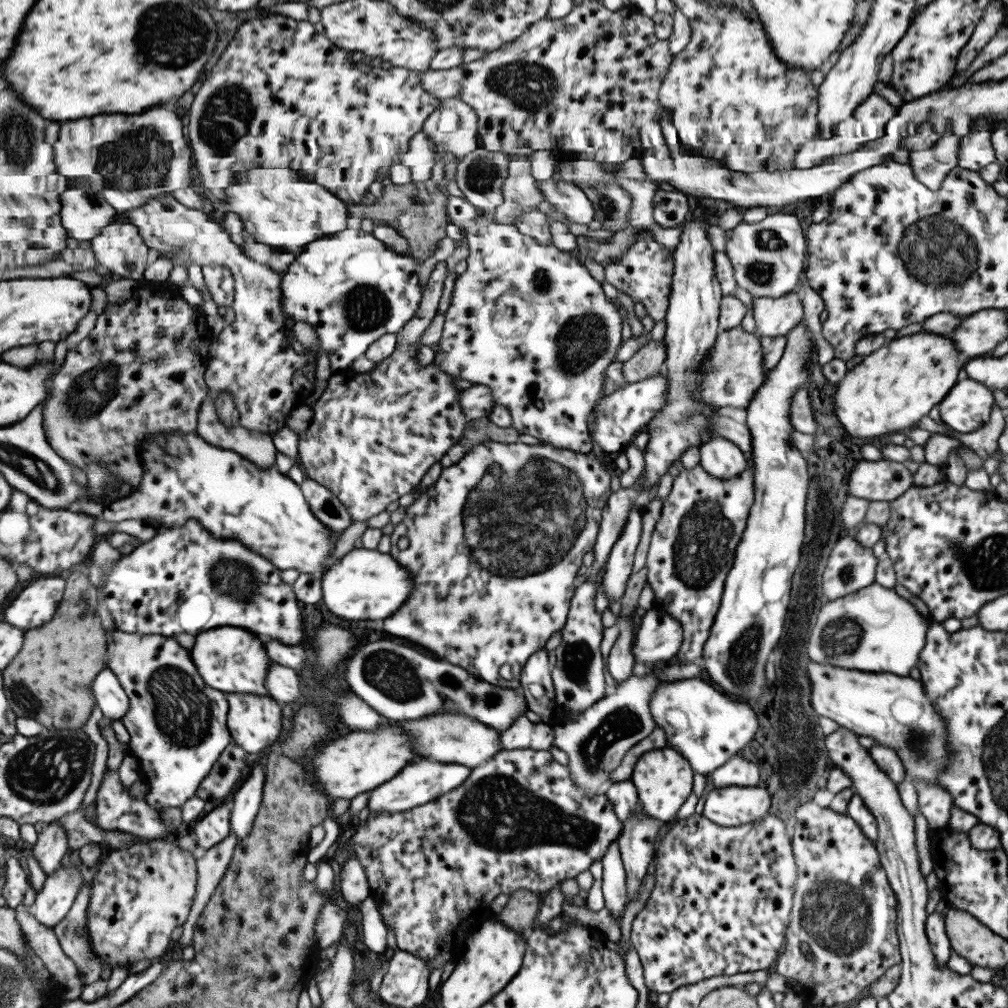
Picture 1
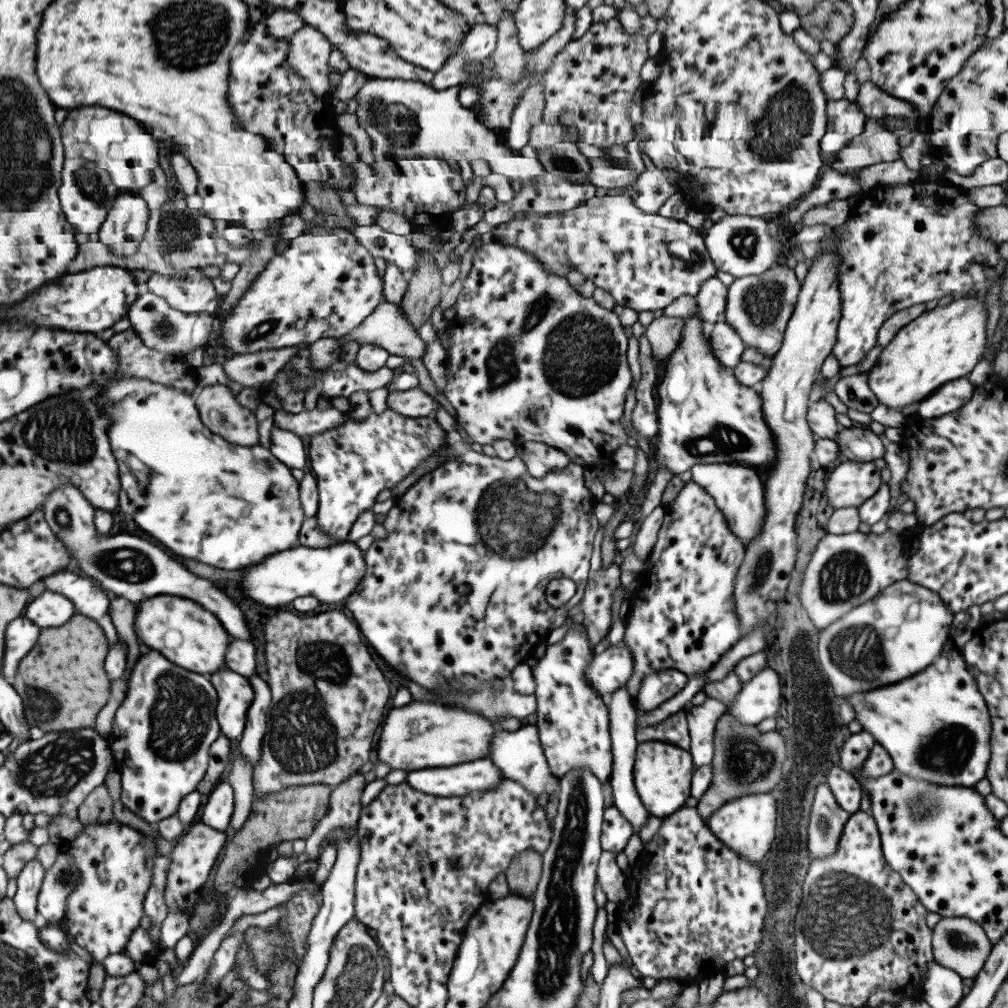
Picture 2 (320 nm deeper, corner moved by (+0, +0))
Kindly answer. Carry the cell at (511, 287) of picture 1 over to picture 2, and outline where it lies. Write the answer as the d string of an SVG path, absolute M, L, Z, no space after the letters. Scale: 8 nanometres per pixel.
M496 242L480 245L475 249L472 263L466 279L462 281L462 289L454 302L454 317L450 324L450 347L446 350L445 387L442 394L455 411L454 420L463 429L473 443L491 445L498 438L508 440L514 446L525 442L539 442L555 448L567 455L572 463L581 467L600 469L605 466L612 470L612 455L619 446L626 444L627 434L619 424L622 417L625 395L632 382L631 372L627 365L628 331L621 326L618 316L612 311L597 305L591 297L584 298L577 293L565 277L555 276L544 270L542 264L530 252L523 252L514 246L503 246Z

